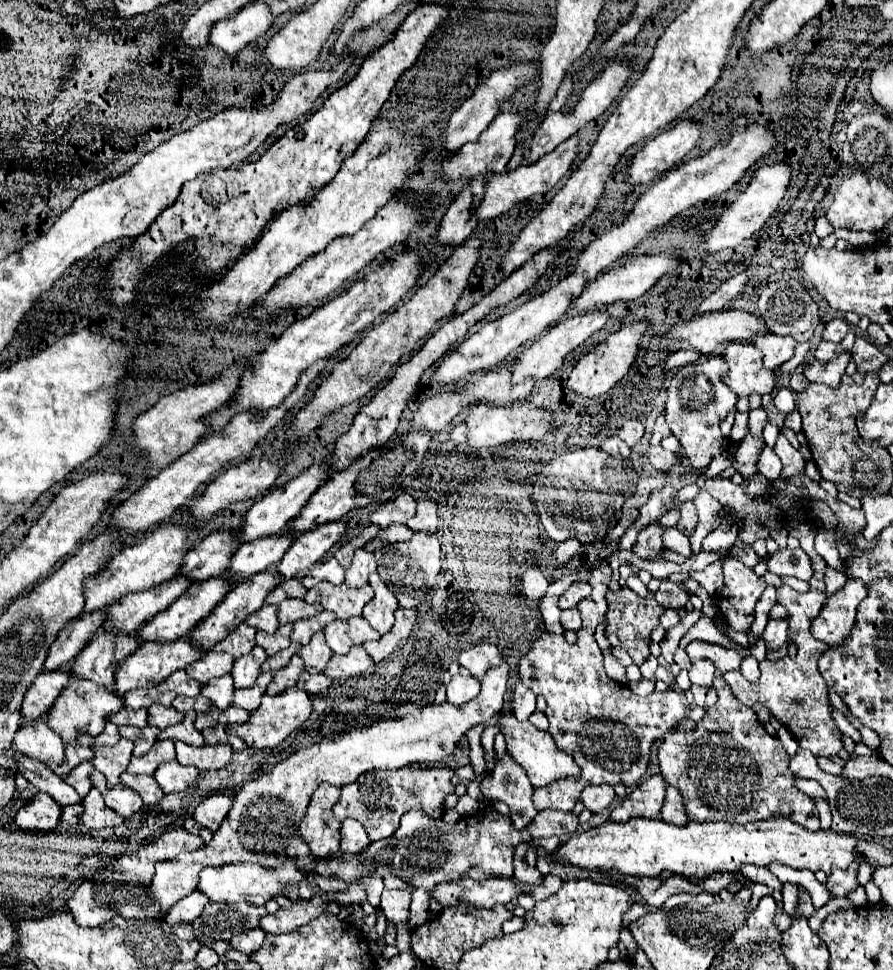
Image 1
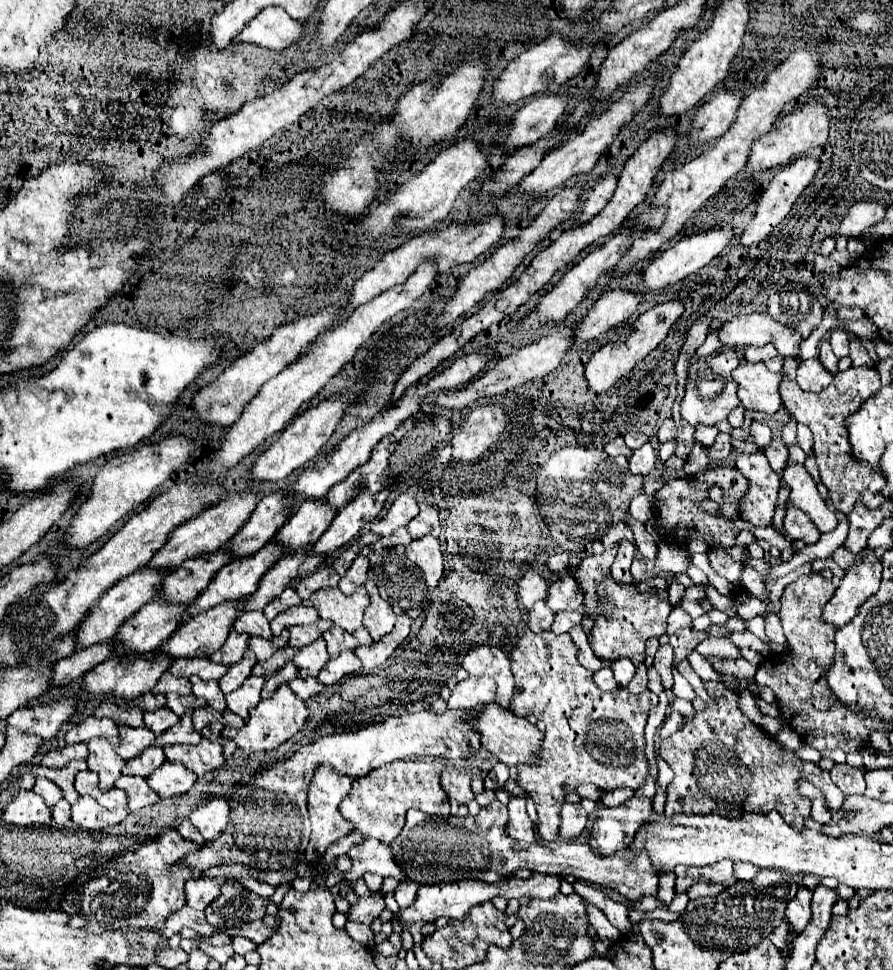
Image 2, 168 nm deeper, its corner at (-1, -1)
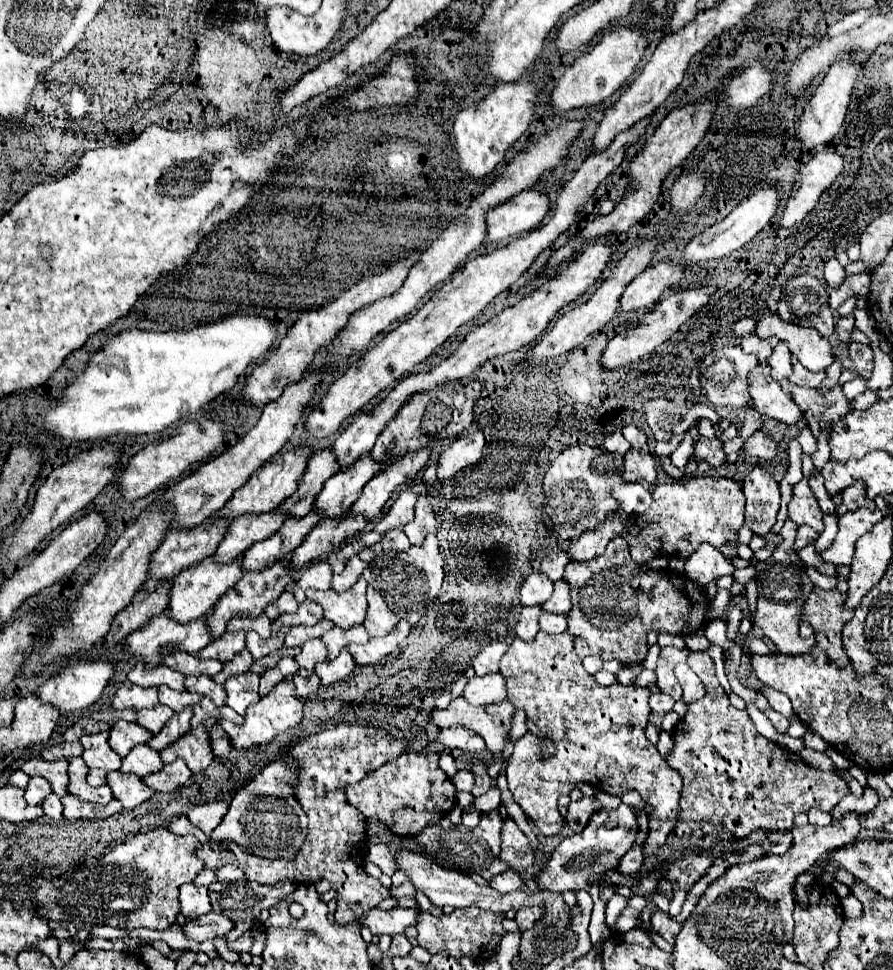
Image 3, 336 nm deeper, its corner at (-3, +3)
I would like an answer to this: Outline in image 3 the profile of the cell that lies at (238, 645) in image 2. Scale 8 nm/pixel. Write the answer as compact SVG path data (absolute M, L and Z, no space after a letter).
M235 631L235 633L225 633L225 637L221 637L217 641L211 641L197 655L199 657L207 657L207 659L219 659L219 661L227 663L229 659L233 659L243 649L245 649L245 633L243 631Z

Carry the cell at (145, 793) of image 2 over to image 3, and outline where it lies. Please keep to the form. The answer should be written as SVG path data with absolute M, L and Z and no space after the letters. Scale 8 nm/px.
M113 771L107 775L107 785L111 787L115 799L119 799L123 803L125 809L135 809L137 805L141 805L143 801L151 799L151 795L155 793L151 787L147 787L143 783L141 777L135 775L125 775L121 771Z

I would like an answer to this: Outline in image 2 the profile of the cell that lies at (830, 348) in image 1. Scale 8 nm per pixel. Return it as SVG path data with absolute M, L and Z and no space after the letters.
M833 329L831 337L829 337L829 343L831 343L833 353L837 357L845 357L849 353L849 339L847 339L847 333L843 329Z

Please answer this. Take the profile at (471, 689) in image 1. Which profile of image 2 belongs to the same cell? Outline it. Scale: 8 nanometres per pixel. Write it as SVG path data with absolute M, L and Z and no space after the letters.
M469 677L451 691L447 701L449 709L473 709L477 705L487 705L495 701L495 681L491 677Z

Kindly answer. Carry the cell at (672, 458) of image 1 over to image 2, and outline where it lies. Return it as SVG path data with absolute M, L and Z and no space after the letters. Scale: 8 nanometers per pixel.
M643 445L637 451L633 451L633 455L629 457L629 469L631 473L639 473L639 475L647 475L651 473L651 469L655 467L655 453L651 449L651 445Z

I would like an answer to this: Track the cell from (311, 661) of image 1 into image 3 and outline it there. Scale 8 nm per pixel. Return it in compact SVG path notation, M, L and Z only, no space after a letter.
M309 639L303 643L301 653L295 659L299 663L299 675L309 677L313 675L313 667L327 659L327 647L321 639Z

